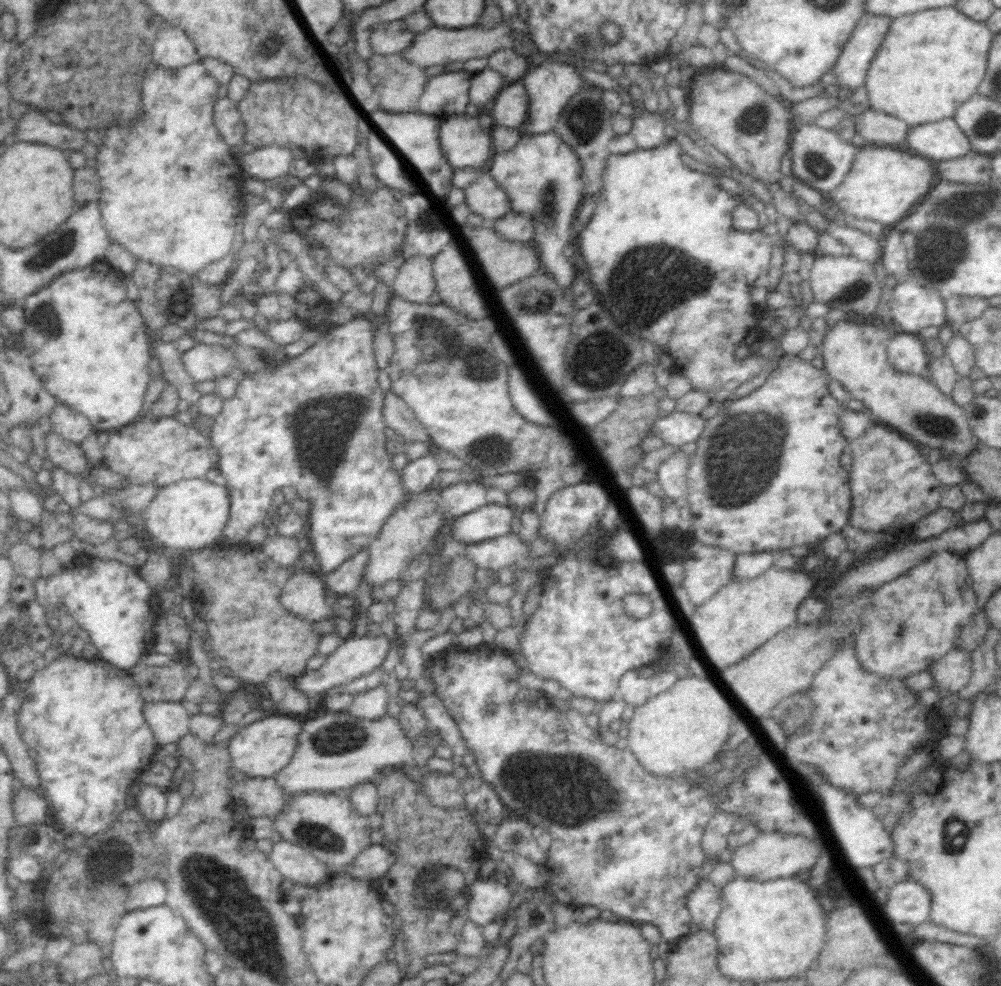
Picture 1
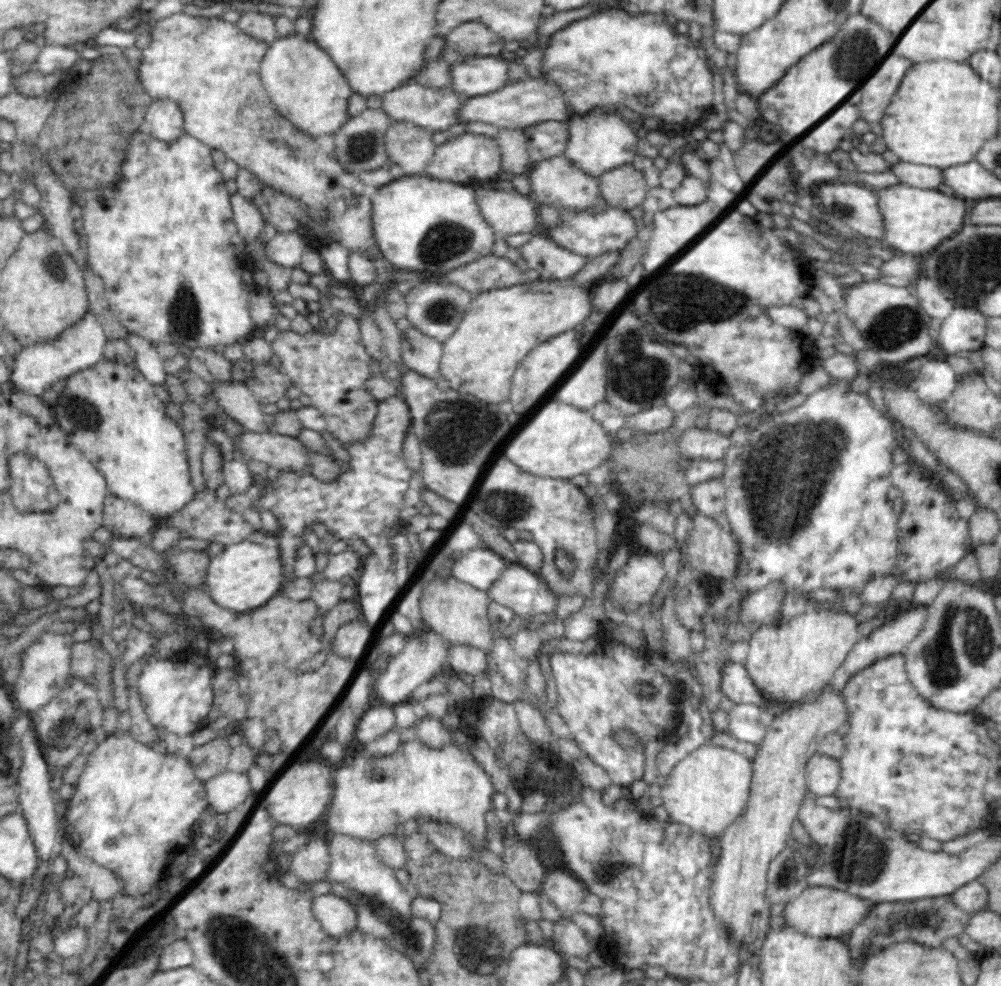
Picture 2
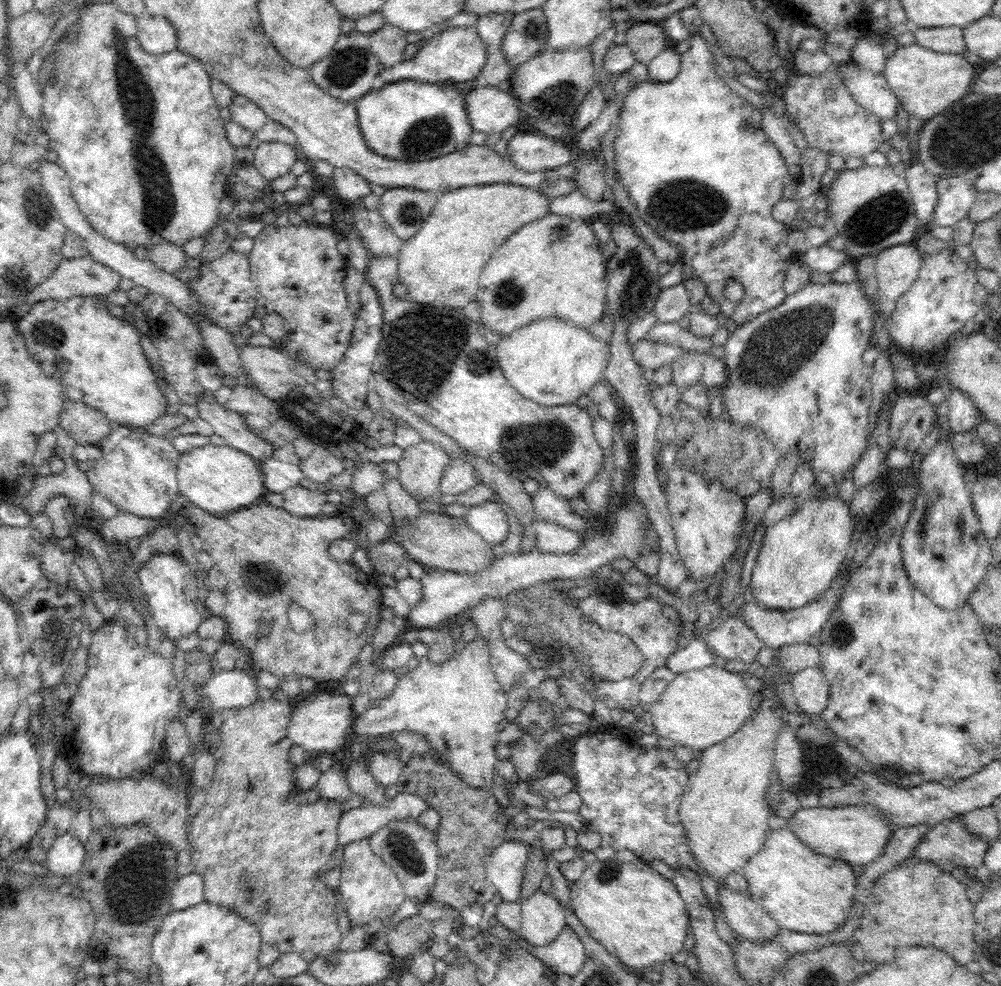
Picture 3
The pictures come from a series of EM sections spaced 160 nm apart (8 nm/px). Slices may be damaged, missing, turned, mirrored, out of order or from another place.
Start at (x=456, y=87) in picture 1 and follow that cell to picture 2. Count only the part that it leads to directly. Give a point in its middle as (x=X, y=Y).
(x=473, y=160)

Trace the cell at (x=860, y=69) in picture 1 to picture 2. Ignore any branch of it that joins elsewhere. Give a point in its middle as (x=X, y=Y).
(x=881, y=78)

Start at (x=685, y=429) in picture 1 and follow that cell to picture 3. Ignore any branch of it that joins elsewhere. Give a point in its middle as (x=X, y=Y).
(x=651, y=355)

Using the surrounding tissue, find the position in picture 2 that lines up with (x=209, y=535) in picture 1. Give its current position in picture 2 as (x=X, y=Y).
(x=255, y=601)

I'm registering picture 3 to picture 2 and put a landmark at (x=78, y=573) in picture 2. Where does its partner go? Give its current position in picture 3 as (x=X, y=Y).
(x=35, y=467)

